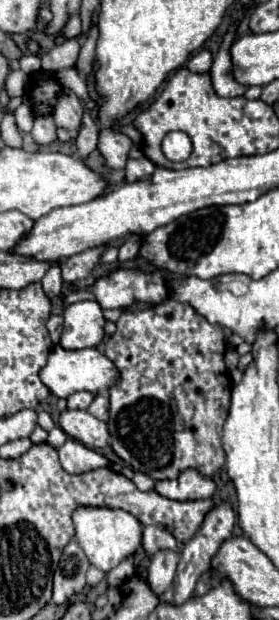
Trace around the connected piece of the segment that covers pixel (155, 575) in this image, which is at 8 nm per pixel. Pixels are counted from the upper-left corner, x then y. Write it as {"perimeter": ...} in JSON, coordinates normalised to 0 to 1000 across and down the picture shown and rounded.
{"perimeter":[[[581,887],[545,900],[530,916],[530,945],[545,948],[552,958],[581,958],[616,942],[638,903],[645,903],[645,894],[616,887]]]}

